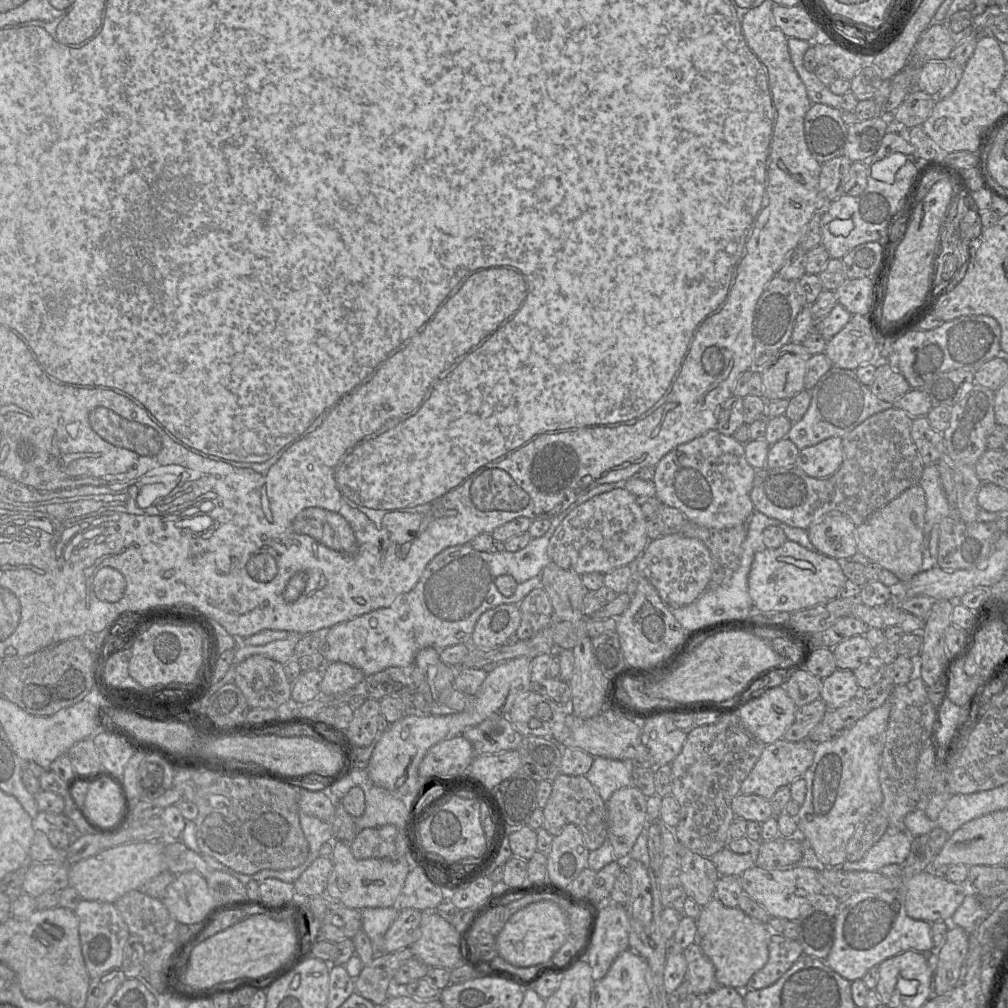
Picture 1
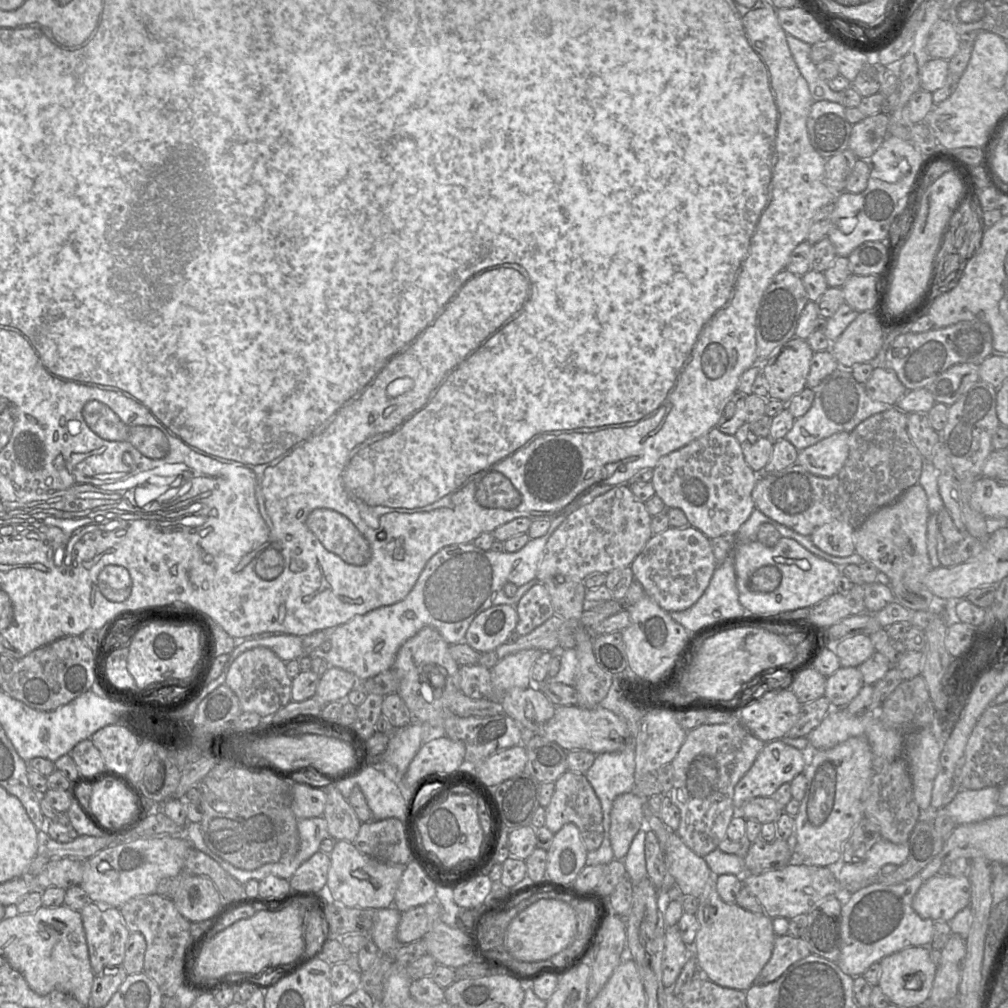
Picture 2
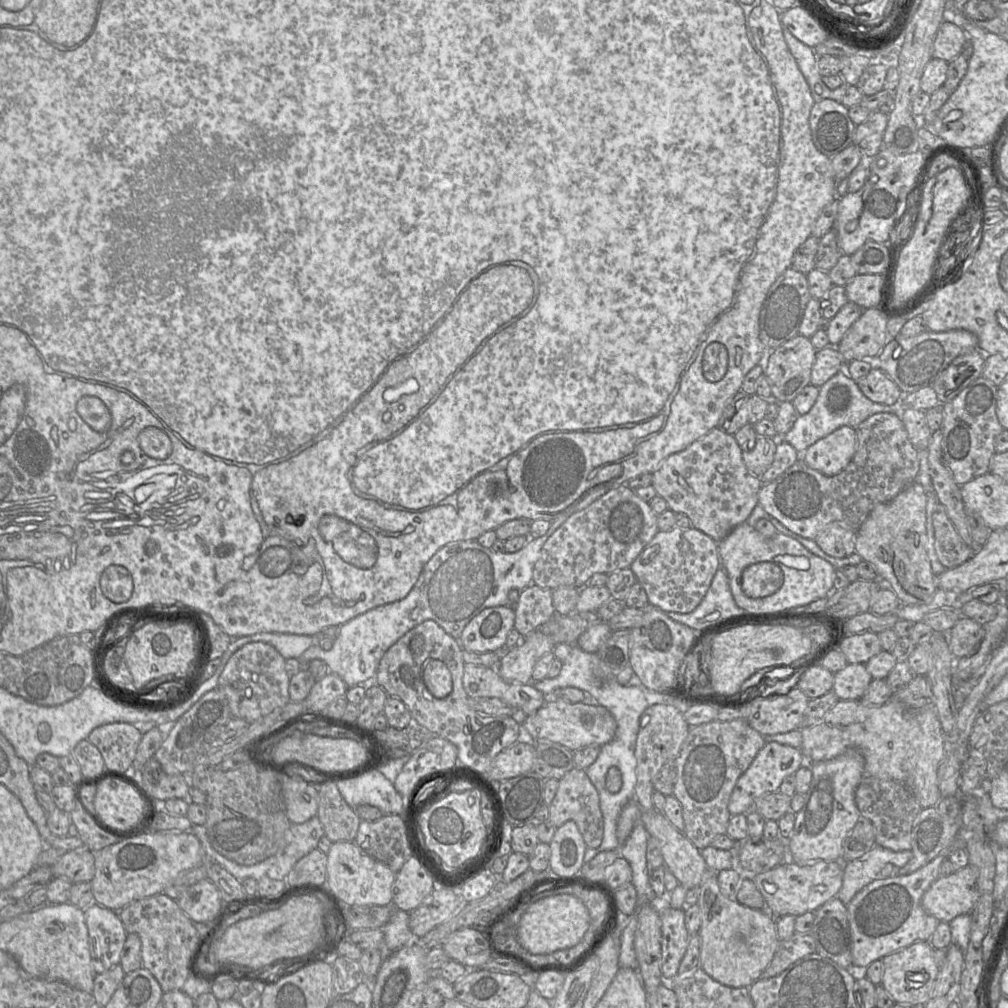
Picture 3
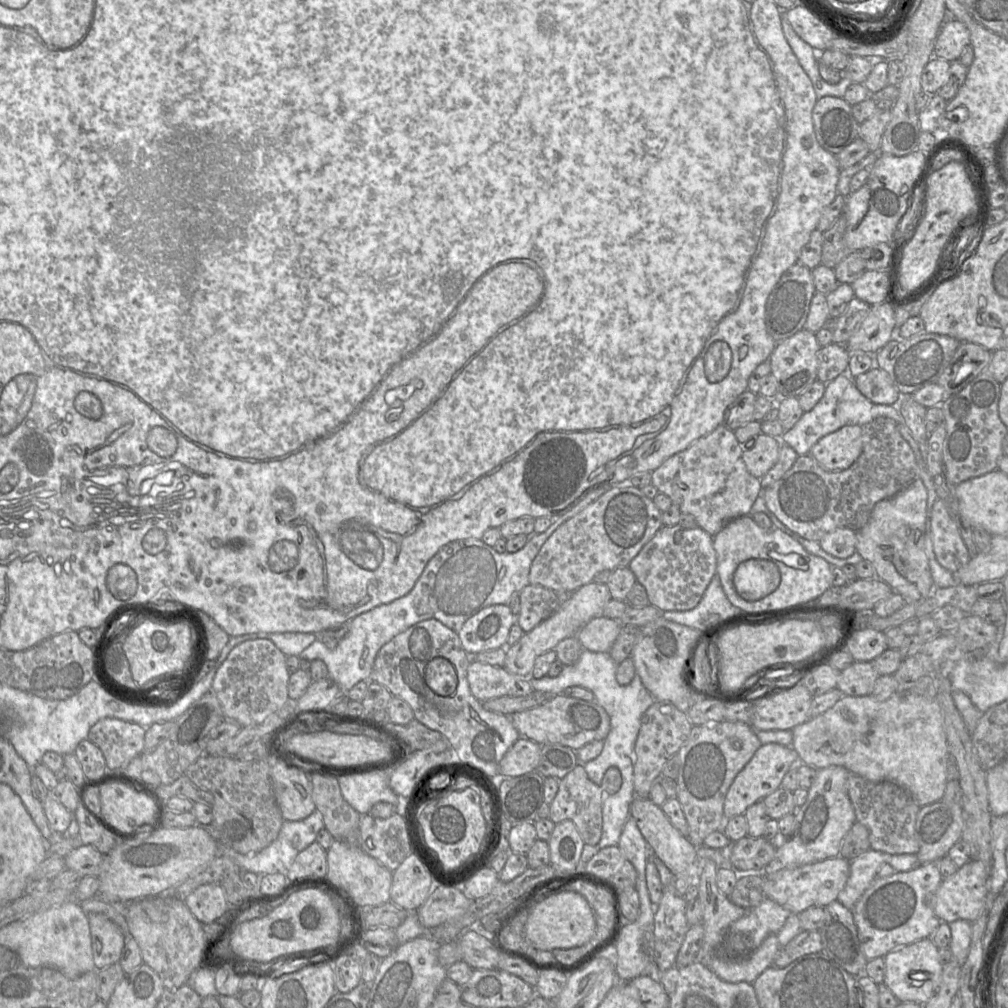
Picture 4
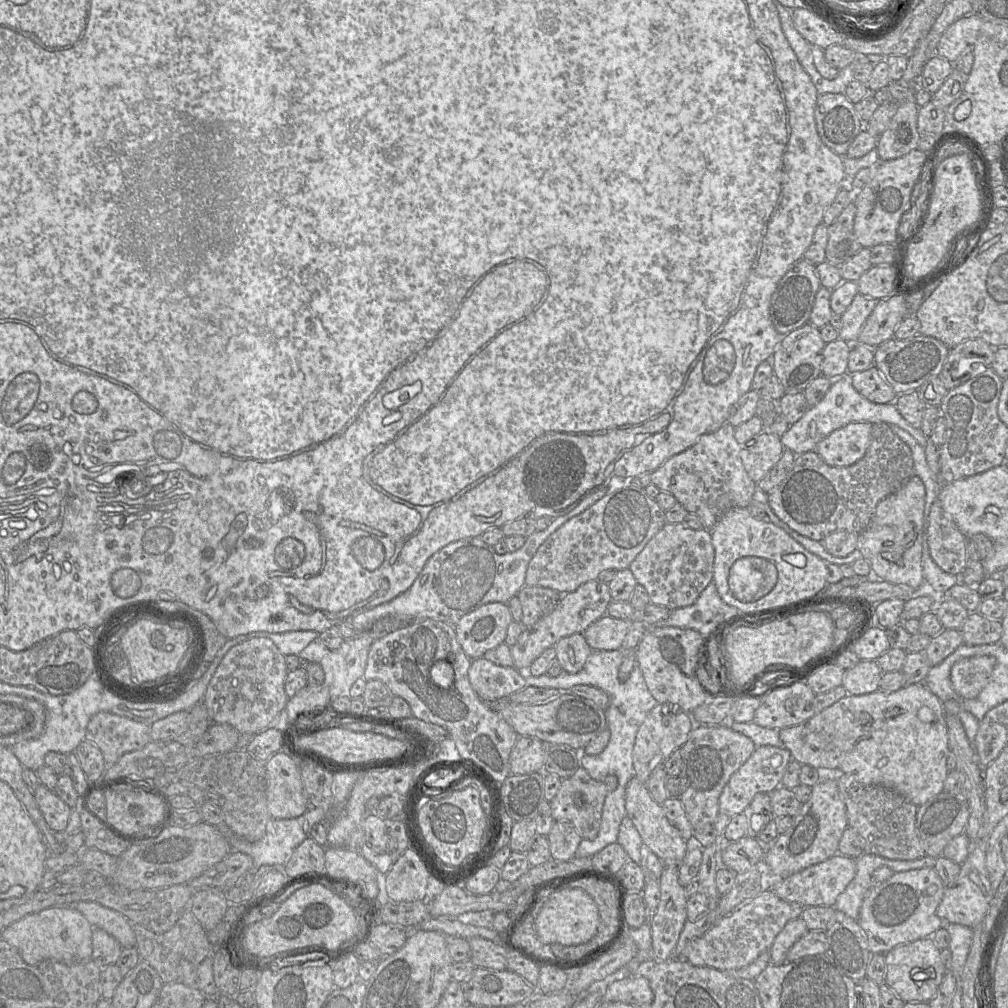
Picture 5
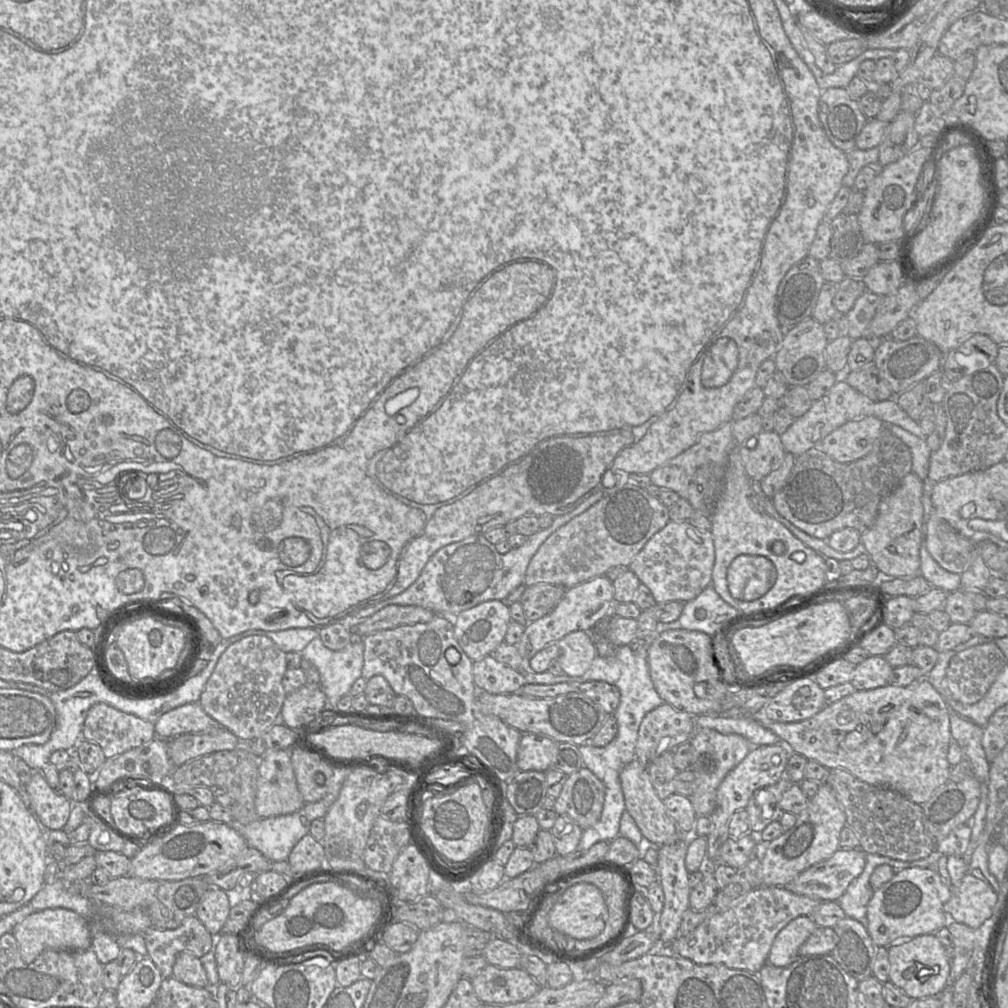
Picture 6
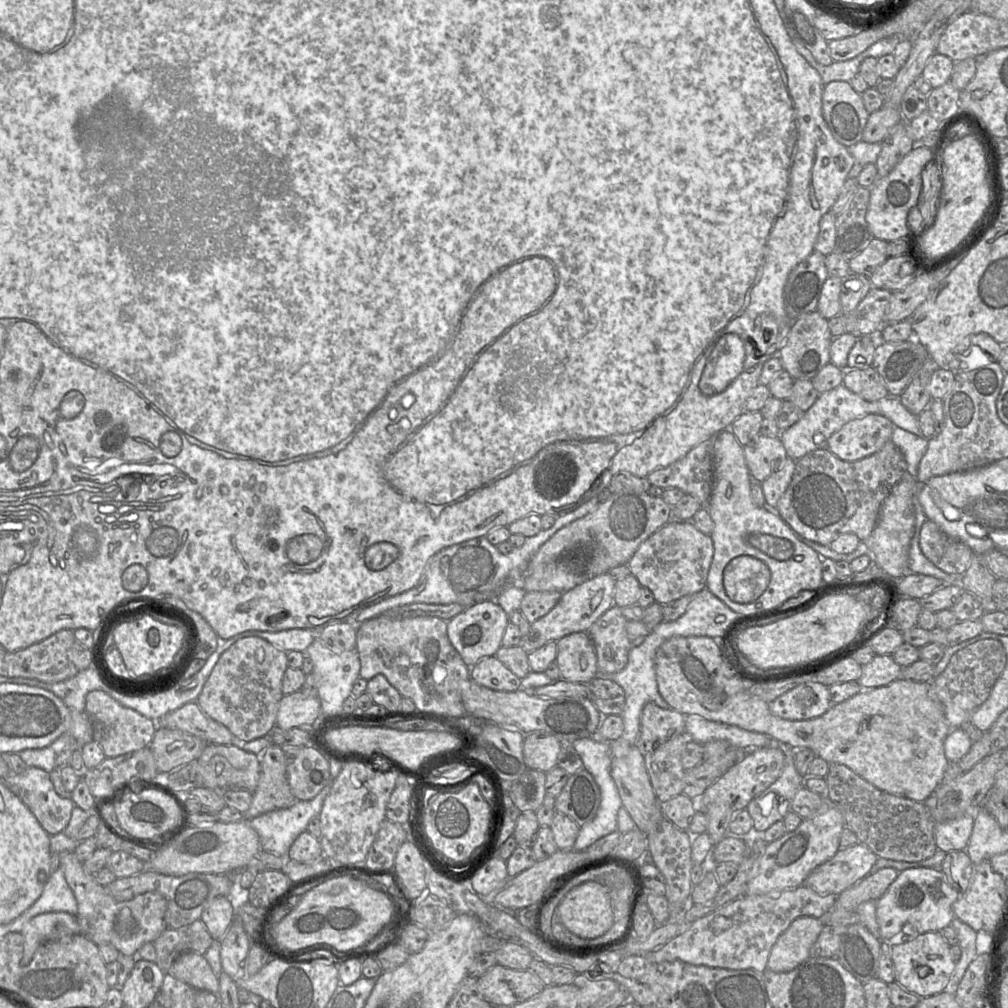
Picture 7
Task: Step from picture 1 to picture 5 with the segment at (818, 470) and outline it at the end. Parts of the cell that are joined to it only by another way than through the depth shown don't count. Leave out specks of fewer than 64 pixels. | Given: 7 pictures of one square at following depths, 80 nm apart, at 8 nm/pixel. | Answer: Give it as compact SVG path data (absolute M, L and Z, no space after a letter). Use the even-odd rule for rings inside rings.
M870 422L849 423L820 441L814 451L831 466L851 466L865 456L871 444L872 429Z

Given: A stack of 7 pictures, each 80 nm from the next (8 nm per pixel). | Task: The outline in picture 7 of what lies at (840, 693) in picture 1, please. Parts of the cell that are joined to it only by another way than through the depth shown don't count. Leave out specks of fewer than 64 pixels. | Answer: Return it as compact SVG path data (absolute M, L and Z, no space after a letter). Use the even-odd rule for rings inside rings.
M875 655L868 664L862 666L858 683L862 689L886 686L898 679L901 671L902 667L894 661L892 655Z

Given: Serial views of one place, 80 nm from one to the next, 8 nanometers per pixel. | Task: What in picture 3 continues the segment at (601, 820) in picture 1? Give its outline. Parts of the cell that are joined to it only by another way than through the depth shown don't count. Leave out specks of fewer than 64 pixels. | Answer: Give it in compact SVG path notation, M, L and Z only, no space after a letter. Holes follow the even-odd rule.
M575 767L559 780L556 795L549 805L549 821L556 828L569 820L577 824L587 847L598 848L601 845L604 835L604 821L599 794L586 771Z

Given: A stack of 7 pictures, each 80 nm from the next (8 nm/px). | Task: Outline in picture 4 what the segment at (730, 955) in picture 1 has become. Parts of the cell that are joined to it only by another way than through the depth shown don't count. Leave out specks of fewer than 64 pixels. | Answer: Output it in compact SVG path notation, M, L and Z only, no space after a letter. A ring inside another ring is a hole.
M711 859L701 862L701 873L699 877L698 898L703 904L703 945L699 952L699 962L714 972L720 979L730 982L747 982L753 984L754 981L770 966L780 950L780 944L776 934L769 935L762 944L750 954L743 957L728 957L724 950L724 940L729 926L744 916L747 909L733 904L717 886L718 866Z

